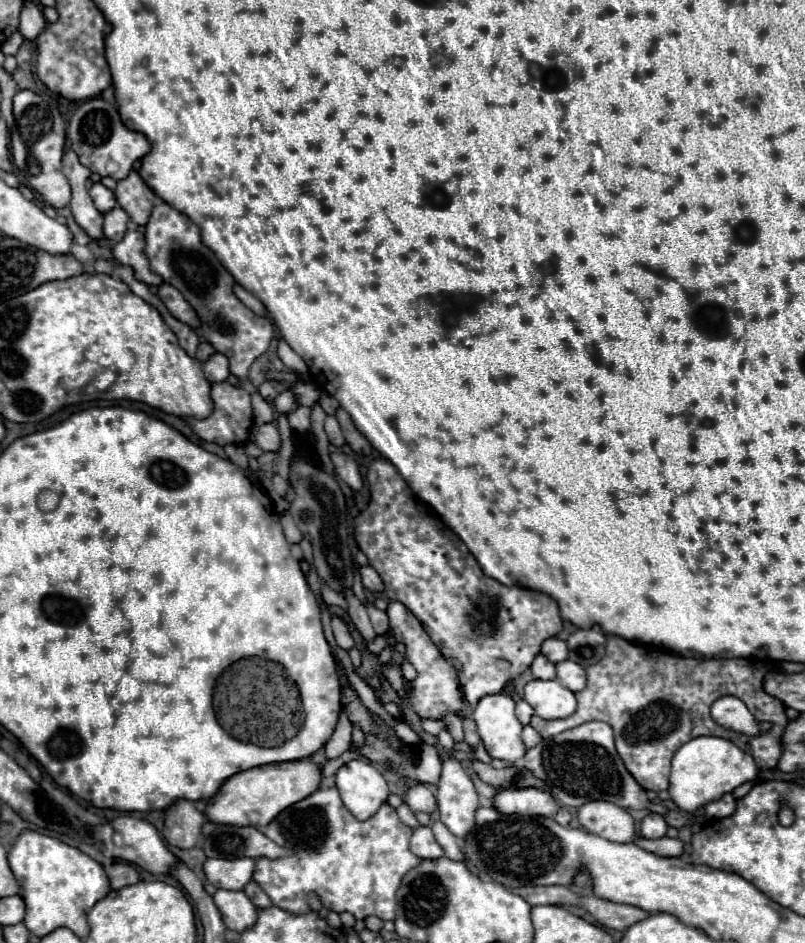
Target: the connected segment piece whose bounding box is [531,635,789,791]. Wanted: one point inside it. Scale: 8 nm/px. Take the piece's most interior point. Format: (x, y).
(644, 696)

